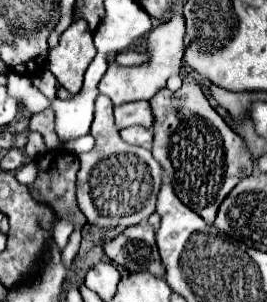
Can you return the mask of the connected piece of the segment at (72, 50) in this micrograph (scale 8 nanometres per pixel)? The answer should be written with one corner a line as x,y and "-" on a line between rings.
74,17
70,27
60,35
58,45
48,51
48,69
54,73
62,87
78,93
94,55
96,49
88,23
80,17

